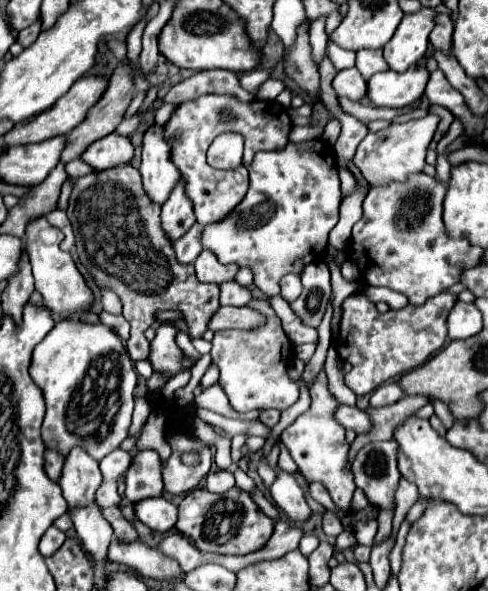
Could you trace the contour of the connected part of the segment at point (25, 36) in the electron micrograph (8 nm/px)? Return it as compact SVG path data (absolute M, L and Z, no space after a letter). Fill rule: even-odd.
M37 20L37 24L33 24L33 26L29 26L29 28L25 28L25 30L21 30L19 34L17 34L17 42L23 46L23 48L27 48L27 46L31 46L35 40L37 40L37 36L39 36L39 20Z

